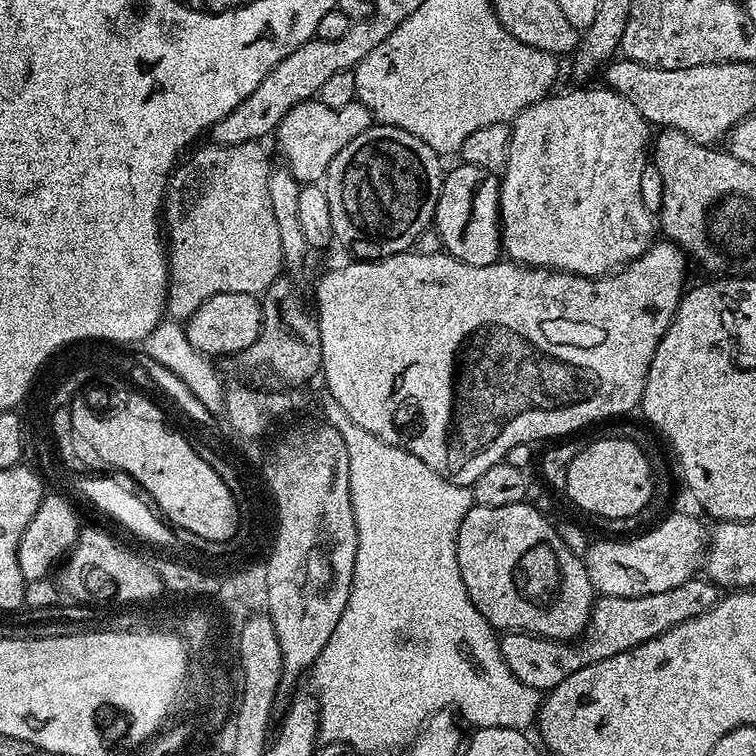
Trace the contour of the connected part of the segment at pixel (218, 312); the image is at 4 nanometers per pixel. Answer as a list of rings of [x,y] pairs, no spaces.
[[[223,292],[206,298],[186,321],[184,332],[194,350],[209,358],[232,356],[245,352],[260,337],[264,325],[261,301],[250,292]]]

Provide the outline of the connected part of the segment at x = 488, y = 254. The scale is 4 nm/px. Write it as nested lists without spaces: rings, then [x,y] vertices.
[[[457,163],[457,168],[447,169],[438,194],[438,206],[434,217],[434,229],[440,235],[443,251],[455,260],[470,266],[490,266],[502,256],[500,243],[500,176],[473,164]]]

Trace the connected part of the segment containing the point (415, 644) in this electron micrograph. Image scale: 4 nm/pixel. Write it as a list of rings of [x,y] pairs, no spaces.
[[[321,395],[320,408],[324,411],[323,419],[332,424],[342,434],[342,442],[346,442],[346,454],[350,458],[350,502],[354,510],[354,522],[356,523],[356,561],[354,562],[354,578],[350,598],[346,602],[346,610],[342,610],[342,618],[338,618],[338,626],[334,626],[334,634],[330,634],[330,642],[322,646],[322,654],[312,663],[310,676],[312,675],[311,691],[316,697],[316,704],[320,707],[320,731],[319,739],[328,744],[349,744],[352,748],[361,748],[364,752],[388,752],[391,748],[403,749],[416,739],[420,730],[428,723],[428,720],[436,713],[451,710],[465,725],[472,724],[477,728],[518,728],[528,730],[537,723],[542,703],[541,693],[535,688],[526,686],[526,682],[518,682],[514,674],[510,674],[510,666],[500,653],[500,642],[497,633],[491,624],[482,618],[482,614],[470,602],[470,594],[466,594],[466,582],[462,582],[462,574],[458,570],[458,558],[456,557],[456,539],[462,518],[474,506],[471,487],[455,484],[430,470],[422,458],[414,458],[405,448],[394,446],[374,434],[370,430],[362,430],[358,422],[354,422],[334,402],[330,395]]]

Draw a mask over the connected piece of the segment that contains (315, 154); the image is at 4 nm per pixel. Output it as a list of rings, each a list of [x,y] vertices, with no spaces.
[[[313,98],[291,108],[276,127],[274,141],[284,155],[283,163],[292,171],[294,178],[301,185],[314,184],[323,181],[330,162],[334,162],[334,154],[338,154],[342,146],[350,146],[350,142],[354,142],[354,138],[372,127],[373,123],[372,111],[362,103],[331,108],[319,98]]]

